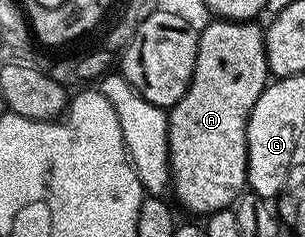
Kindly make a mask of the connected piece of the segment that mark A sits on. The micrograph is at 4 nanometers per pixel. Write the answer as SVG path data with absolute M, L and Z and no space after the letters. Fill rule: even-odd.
M215 18L198 37L196 65L192 81L176 106L169 108L168 149L170 150L170 182L175 195L190 211L199 217L214 211L227 210L238 196L247 190L248 141L246 126L252 113L252 105L266 88L270 66L266 60L266 37L263 28L254 21L237 23L231 19Z

